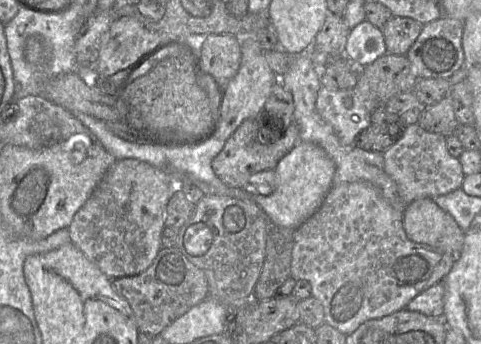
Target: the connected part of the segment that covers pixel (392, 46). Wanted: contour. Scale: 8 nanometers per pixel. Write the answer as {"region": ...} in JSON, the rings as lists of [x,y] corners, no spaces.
{"region":[[[391,16],[382,28],[387,53],[406,55],[422,27],[421,23],[412,18]]]}

